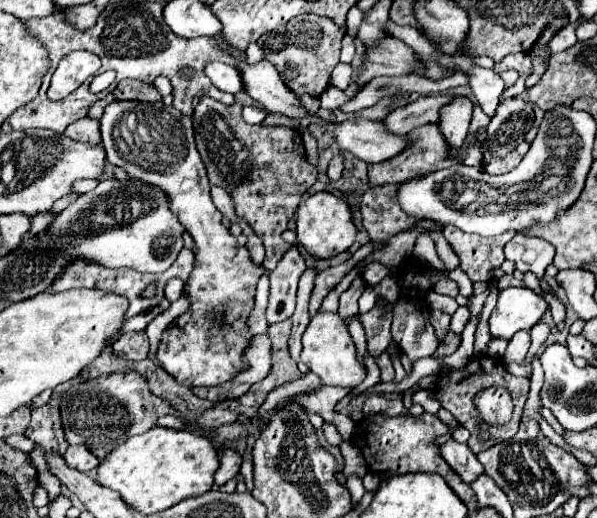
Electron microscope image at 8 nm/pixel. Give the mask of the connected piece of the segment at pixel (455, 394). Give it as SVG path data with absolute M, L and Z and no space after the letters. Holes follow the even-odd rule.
M474 356L470 360L468 366L460 368L460 370L444 370L440 374L440 390L436 390L436 398L440 400L442 408L446 408L448 412L454 414L454 418L466 426L466 430L470 432L470 440L468 440L468 446L474 454L486 450L496 444L510 441L510 438L514 438L514 434L518 432L518 424L520 424L520 418L522 418L522 410L524 410L524 402L528 398L528 378L514 378L506 366L502 366L500 360L494 360L490 356ZM490 386L502 386L510 392L512 396L512 402L514 402L514 414L512 414L512 420L502 424L502 426L488 426L488 432L490 432L490 440L488 442L480 442L478 440L478 426L476 426L476 406L474 406L474 396L478 392L482 392L484 388L490 388Z

